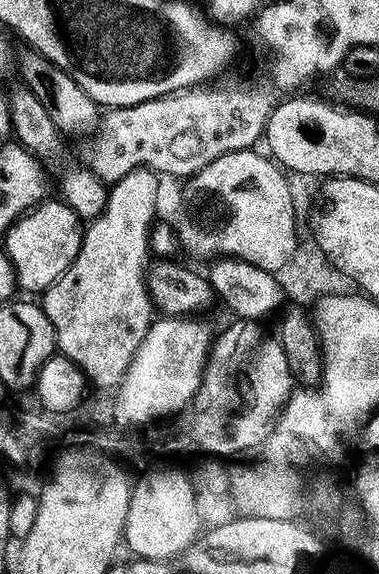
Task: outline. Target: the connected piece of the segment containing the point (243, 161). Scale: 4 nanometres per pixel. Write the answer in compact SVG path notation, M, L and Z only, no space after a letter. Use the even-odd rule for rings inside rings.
M250 148L221 155L213 167L203 168L197 185L207 187L209 191L221 193L227 205L243 207L243 225L245 225L245 251L251 258L247 260L257 268L276 274L285 263L289 263L297 248L295 241L295 222L292 200L286 182L287 174L272 158L255 154Z

